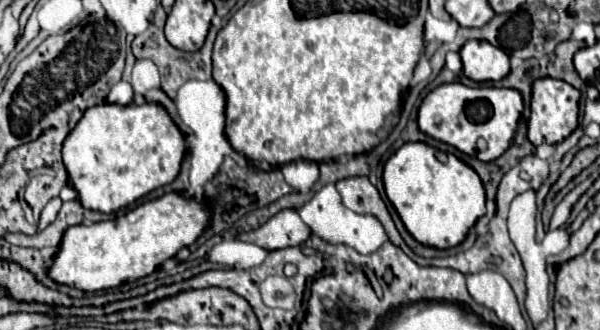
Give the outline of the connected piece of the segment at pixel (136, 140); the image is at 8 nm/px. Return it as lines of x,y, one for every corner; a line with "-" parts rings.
97,104
85,110
63,142
63,162
81,204
105,214
173,182
181,170
183,156
185,138
163,104

